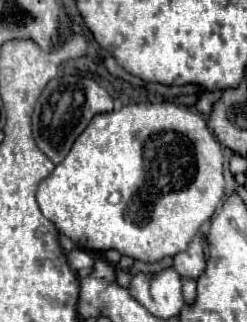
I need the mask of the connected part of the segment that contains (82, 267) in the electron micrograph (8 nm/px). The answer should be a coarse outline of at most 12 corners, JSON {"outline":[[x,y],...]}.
{"outline":[[80,248],[68,254],[68,264],[86,278],[92,274],[94,256]]}

